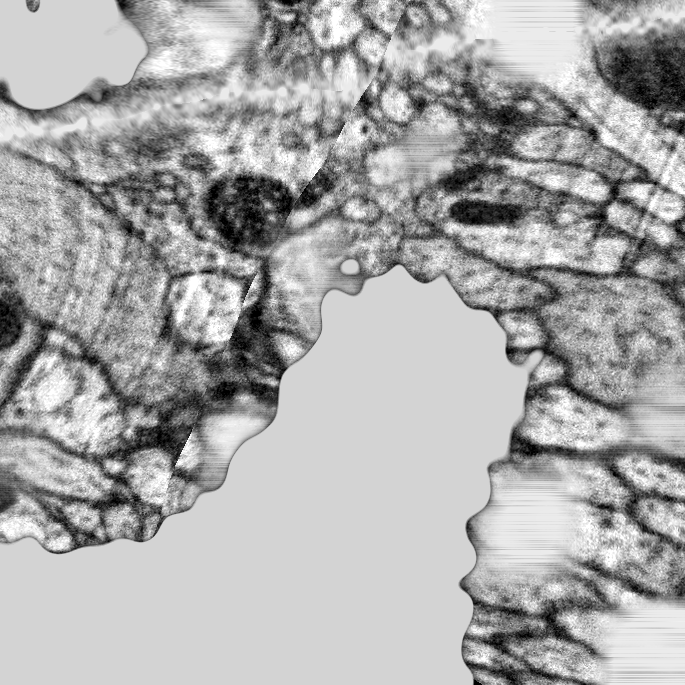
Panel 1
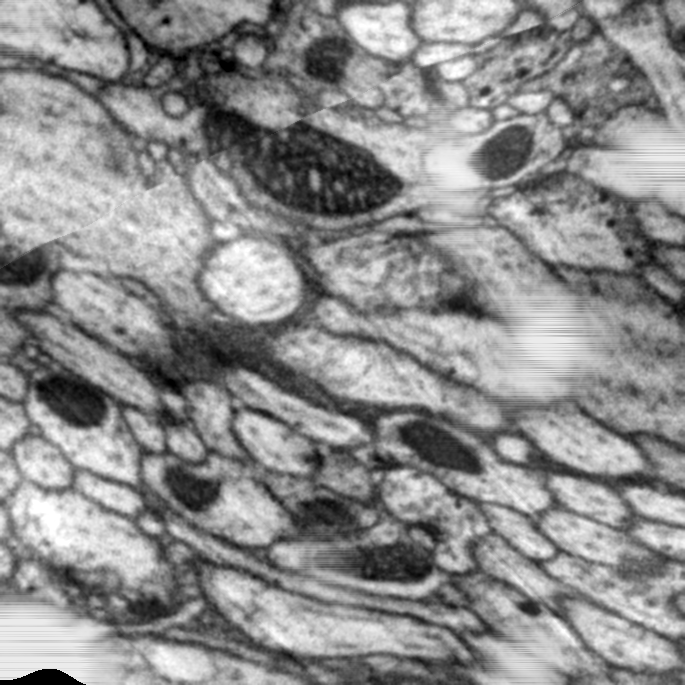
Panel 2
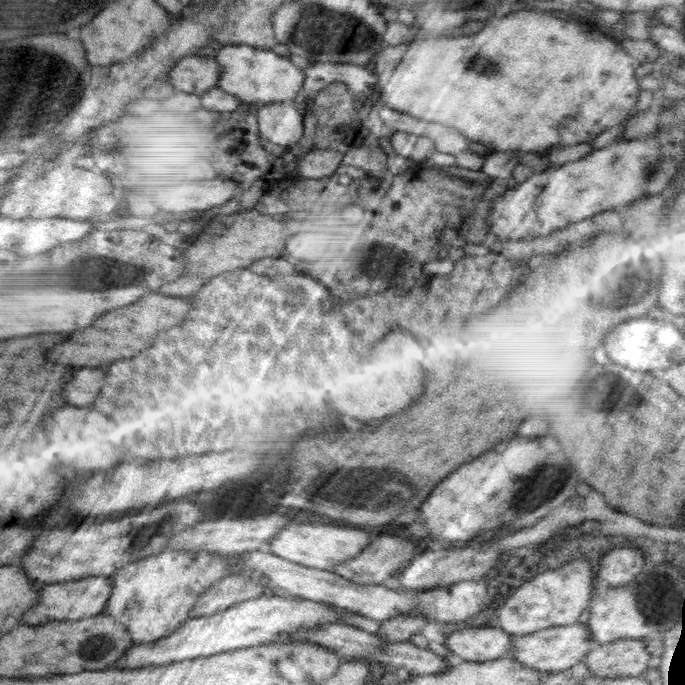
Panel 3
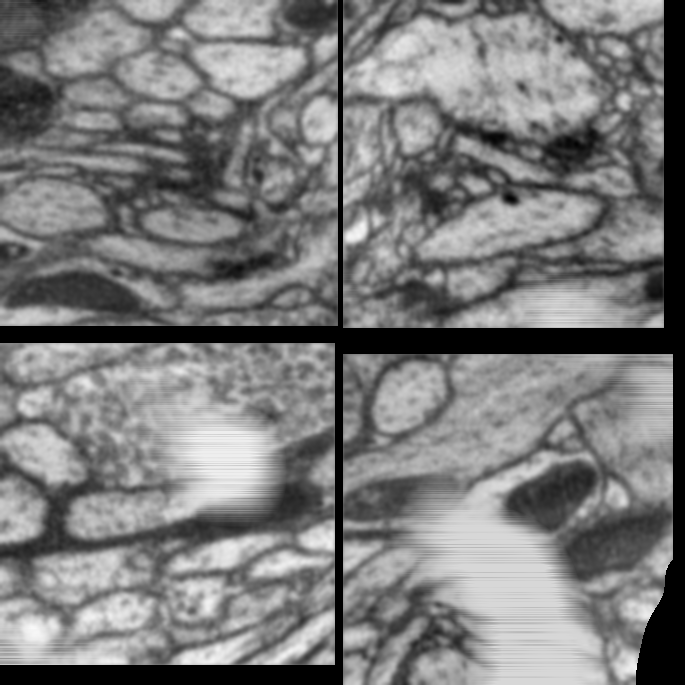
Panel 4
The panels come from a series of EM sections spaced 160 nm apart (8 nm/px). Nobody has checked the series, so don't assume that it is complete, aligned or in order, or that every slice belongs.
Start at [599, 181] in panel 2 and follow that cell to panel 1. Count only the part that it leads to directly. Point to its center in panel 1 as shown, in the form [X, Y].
[564, 179]

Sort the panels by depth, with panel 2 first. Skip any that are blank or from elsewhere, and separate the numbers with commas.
2, 1, 3, 4

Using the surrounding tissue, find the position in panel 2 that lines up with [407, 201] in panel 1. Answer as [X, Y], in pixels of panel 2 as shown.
[499, 197]

